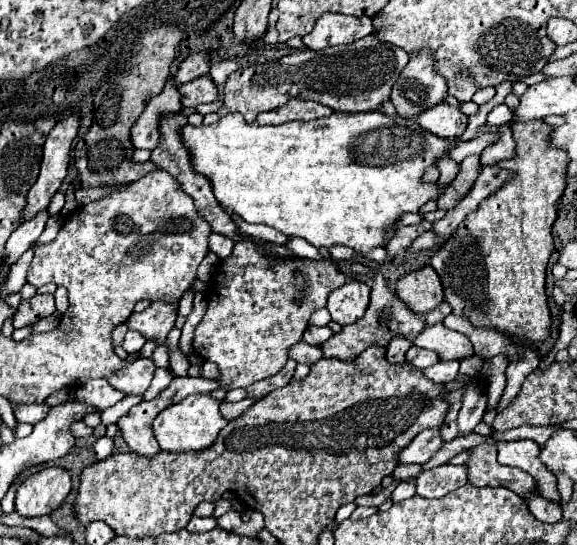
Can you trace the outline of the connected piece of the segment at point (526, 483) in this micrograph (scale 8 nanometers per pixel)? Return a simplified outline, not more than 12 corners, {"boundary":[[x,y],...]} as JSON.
{"boundary":[[491,444],[471,448],[467,466],[475,486],[505,486],[519,496],[535,480],[501,466]]}

